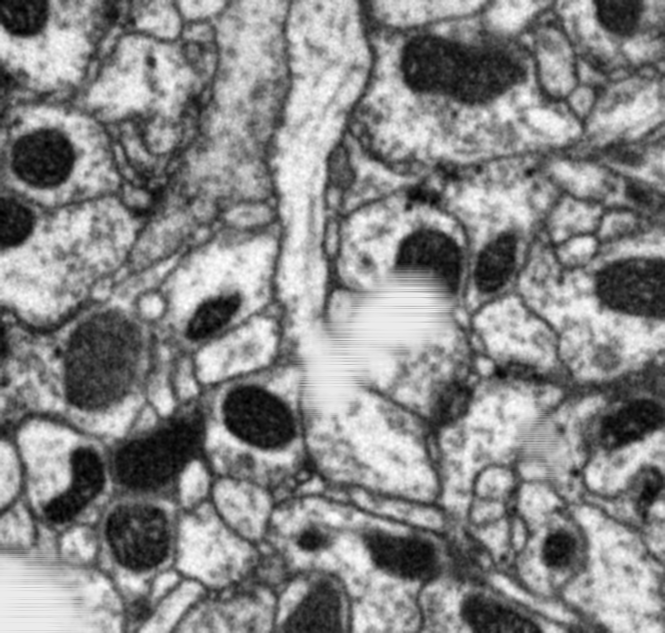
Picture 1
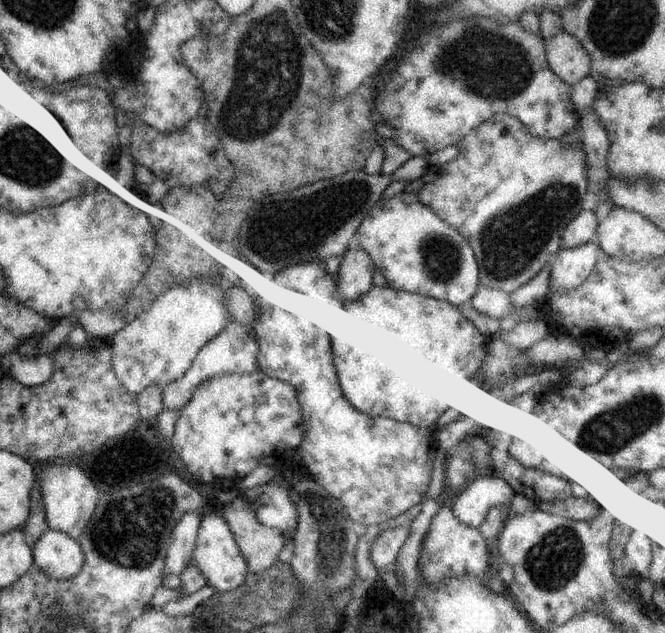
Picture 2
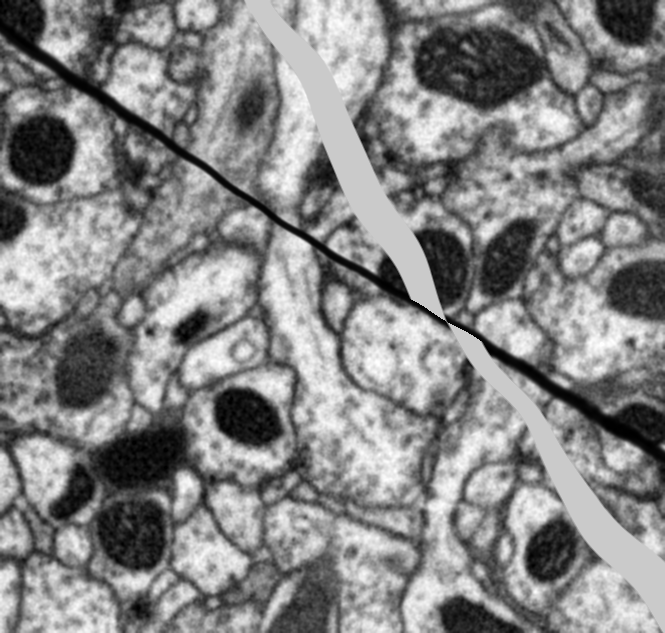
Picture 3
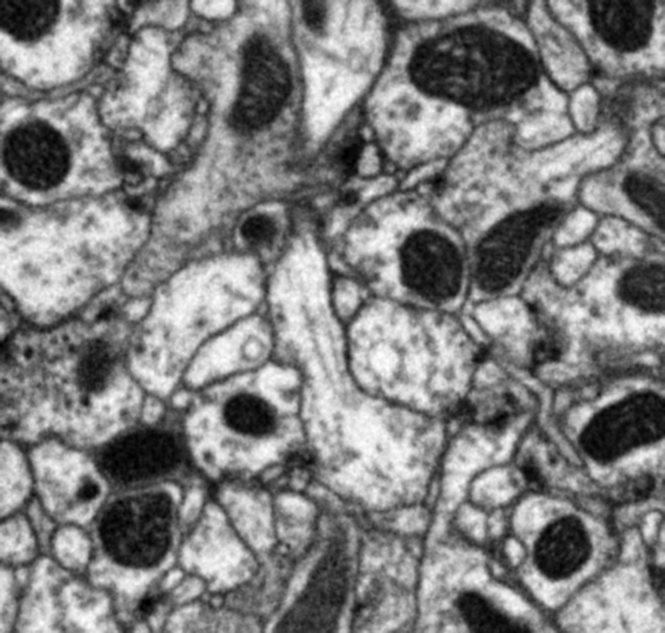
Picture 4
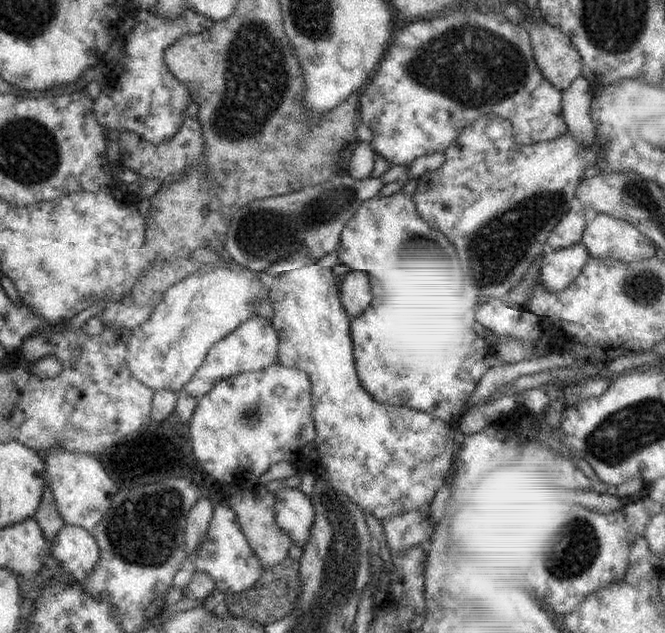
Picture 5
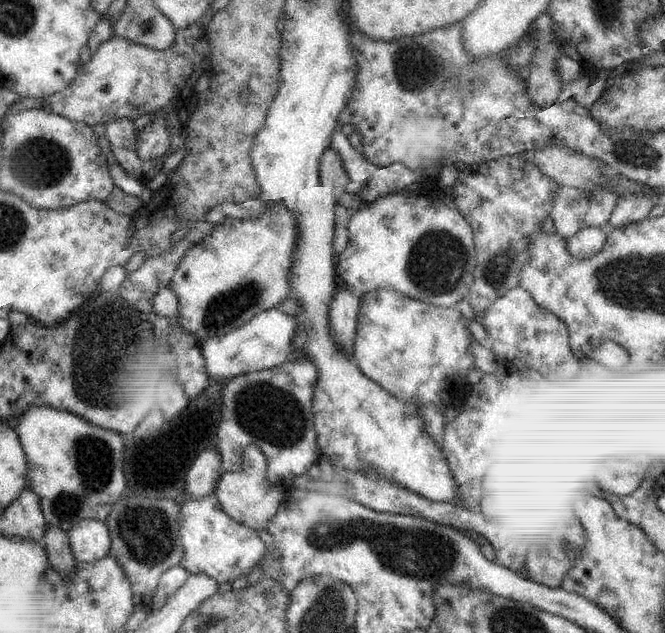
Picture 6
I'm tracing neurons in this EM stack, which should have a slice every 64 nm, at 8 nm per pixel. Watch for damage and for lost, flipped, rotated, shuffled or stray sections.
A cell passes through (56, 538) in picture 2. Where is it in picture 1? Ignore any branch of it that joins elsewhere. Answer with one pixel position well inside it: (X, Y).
(77, 546)

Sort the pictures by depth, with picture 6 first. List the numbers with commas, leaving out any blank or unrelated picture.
6, 1, 3, 4, 5, 2

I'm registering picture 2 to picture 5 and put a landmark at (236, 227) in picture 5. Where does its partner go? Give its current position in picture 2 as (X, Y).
(246, 226)

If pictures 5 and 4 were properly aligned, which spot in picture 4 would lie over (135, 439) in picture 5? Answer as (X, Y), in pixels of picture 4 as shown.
(127, 437)

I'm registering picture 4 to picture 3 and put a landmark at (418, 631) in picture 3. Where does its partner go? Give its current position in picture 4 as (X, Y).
(434, 623)

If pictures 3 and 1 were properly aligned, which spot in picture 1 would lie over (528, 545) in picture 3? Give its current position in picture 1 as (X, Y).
(539, 542)

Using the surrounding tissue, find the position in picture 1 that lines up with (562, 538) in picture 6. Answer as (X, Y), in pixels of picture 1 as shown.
(553, 542)

